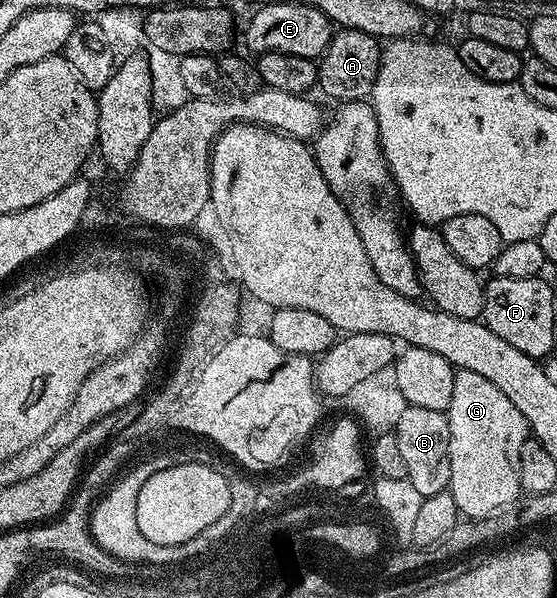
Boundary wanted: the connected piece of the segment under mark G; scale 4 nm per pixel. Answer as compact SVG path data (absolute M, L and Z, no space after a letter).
M456 370L453 380L453 400L445 413L449 424L449 460L451 461L449 489L453 500L464 519L487 517L521 494L519 453L521 444L525 444L529 436L525 416L521 416L521 412L513 408L509 396L505 396L505 392L497 388L497 384L485 380L485 376L477 376L477 372L468 370Z

